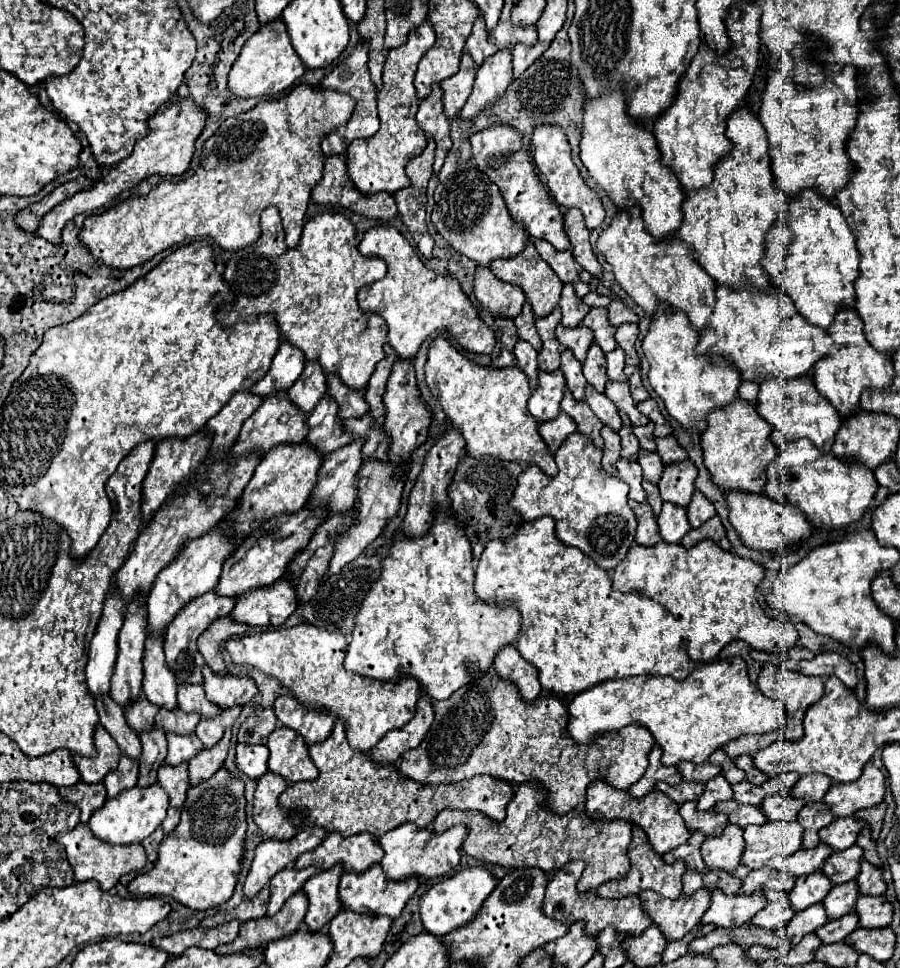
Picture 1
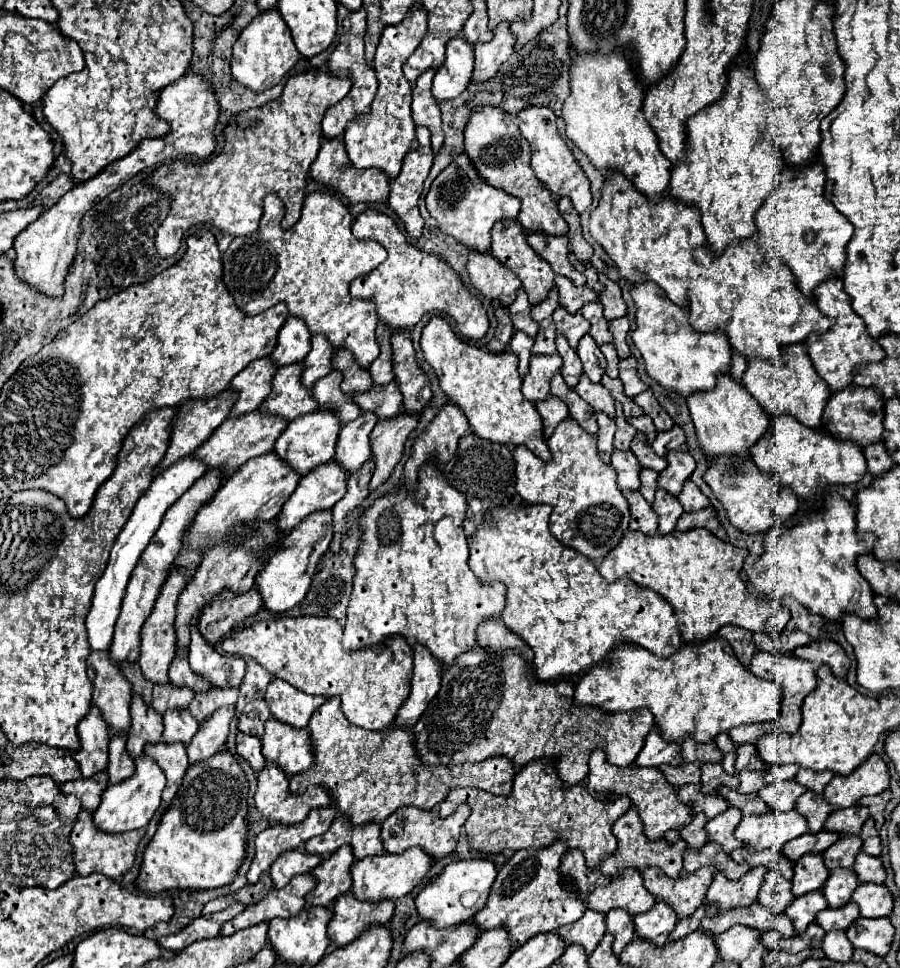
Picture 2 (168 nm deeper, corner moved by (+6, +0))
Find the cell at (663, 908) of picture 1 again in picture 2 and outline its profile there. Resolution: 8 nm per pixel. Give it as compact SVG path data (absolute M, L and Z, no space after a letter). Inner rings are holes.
M653 866L641 870L645 888L653 892L657 900L665 900L679 918L691 916L703 904L713 874L713 866L705 866L701 870L695 870L693 874L681 874L681 878L669 878Z

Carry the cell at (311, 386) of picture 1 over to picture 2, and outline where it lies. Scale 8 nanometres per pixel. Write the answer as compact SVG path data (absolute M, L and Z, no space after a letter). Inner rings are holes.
M315 334L311 338L311 352L307 354L307 358L303 360L305 364L305 374L303 374L303 384L307 388L311 388L319 378L327 376L333 366L331 366L331 358L333 358L333 346L329 346L329 342L325 342L323 334Z

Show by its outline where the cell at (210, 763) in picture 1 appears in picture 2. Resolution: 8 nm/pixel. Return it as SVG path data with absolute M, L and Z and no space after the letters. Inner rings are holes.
M223 706L221 710L215 710L213 716L209 716L205 722L201 722L197 734L193 736L193 742L187 746L187 756L191 764L213 756L225 746L233 714L235 706Z

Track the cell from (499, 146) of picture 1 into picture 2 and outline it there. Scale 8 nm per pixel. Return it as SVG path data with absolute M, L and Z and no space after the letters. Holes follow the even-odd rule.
M481 106L469 116L469 122L465 126L465 152L489 186L501 188L507 194L513 194L521 200L521 212L517 220L523 224L527 234L533 234L533 232L545 232L553 236L567 234L569 228L557 210L557 202L531 170L531 164L529 164L531 146L521 136L513 118L505 114L505 110L497 106Z

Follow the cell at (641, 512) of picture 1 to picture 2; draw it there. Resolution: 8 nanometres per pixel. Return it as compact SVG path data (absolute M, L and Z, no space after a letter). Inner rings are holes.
M625 490L625 498L631 504L629 530L639 530L643 534L657 534L657 514L653 514L651 504L641 496L639 490Z

